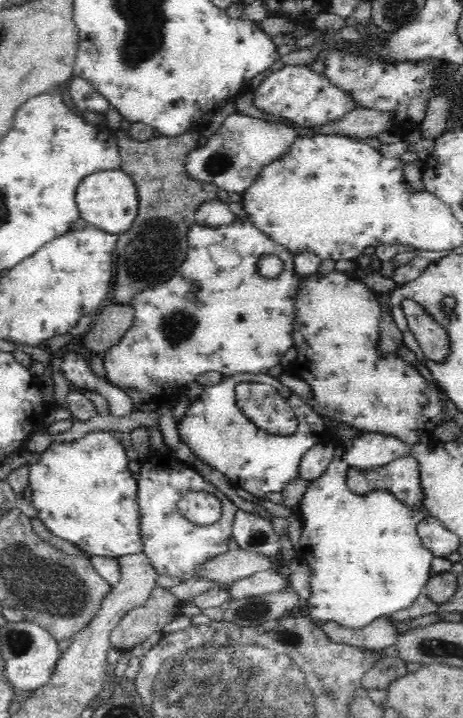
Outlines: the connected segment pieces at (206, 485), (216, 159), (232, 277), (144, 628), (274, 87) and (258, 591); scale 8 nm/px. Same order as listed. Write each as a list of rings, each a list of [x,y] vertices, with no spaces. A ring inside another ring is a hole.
[[[154,454],[141,461],[141,469],[138,474],[138,492],[136,504],[140,511],[140,532],[143,542],[143,553],[148,557],[148,561],[154,567],[158,575],[164,577],[176,577],[178,581],[200,581],[201,577],[197,574],[197,569],[201,564],[208,563],[217,558],[220,554],[228,552],[228,542],[232,538],[233,524],[236,511],[239,509],[228,496],[224,495],[216,486],[210,484],[199,472],[180,462],[172,454]],[[204,491],[214,494],[221,500],[222,516],[214,523],[200,526],[190,522],[178,511],[178,501],[183,492]]]
[[[236,111],[226,118],[204,147],[188,154],[186,171],[190,177],[200,182],[214,183],[233,198],[239,198],[248,186],[256,182],[260,170],[282,159],[299,137],[300,133],[288,122],[268,122]]]
[[[236,220],[231,226],[222,227],[206,227],[195,223],[188,230],[187,239],[186,262],[172,274],[168,282],[146,288],[132,298],[130,304],[134,307],[134,322],[118,345],[112,346],[103,359],[108,382],[122,389],[141,390],[163,401],[176,397],[203,372],[216,371],[223,376],[267,373],[272,366],[280,365],[282,356],[294,347],[292,332],[296,318],[296,292],[302,278],[295,271],[295,255],[256,229],[250,220]],[[210,244],[222,244],[238,252],[241,256],[240,265],[229,269],[218,267],[210,257]],[[265,254],[275,254],[284,262],[280,276],[272,280],[266,280],[258,274],[257,262]]]
[[[157,585],[143,606],[124,614],[112,632],[112,646],[124,651],[148,641],[154,632],[162,631],[166,624],[182,614],[180,611],[188,604],[194,602],[182,603],[166,588]]]
[[[308,65],[279,66],[254,90],[253,101],[254,106],[264,113],[309,129],[332,125],[359,108],[347,92],[339,90],[324,73],[312,71]]]
[[[268,570],[233,582],[230,588],[227,589],[230,592],[231,598],[238,602],[243,602],[251,597],[280,593],[290,586],[289,578],[284,578],[277,571]]]

